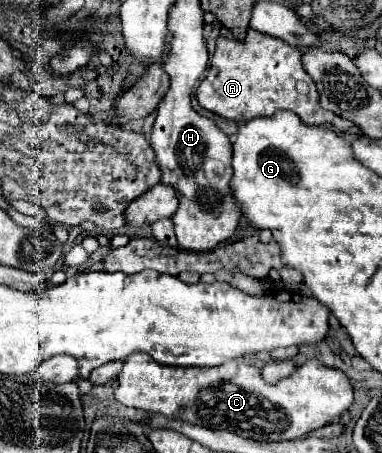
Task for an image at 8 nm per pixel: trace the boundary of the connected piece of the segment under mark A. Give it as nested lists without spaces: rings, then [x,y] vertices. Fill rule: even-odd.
[[[251,28],[247,30],[245,40],[233,40],[233,38],[229,40],[225,36],[217,38],[217,48],[215,48],[215,54],[211,58],[209,72],[197,88],[197,100],[209,112],[215,112],[223,118],[237,120],[237,122],[251,120],[255,116],[269,116],[269,114],[275,114],[277,110],[291,110],[307,126],[321,126],[327,122],[335,124],[339,130],[349,130],[354,126],[351,121],[337,118],[333,112],[323,110],[319,106],[319,92],[317,92],[313,80],[309,78],[309,74],[301,66],[301,50],[299,48],[293,48],[287,42],[281,42],[273,36],[261,34],[257,30],[251,30]]]

